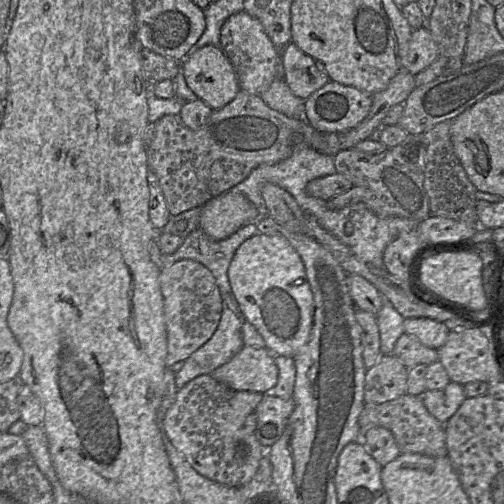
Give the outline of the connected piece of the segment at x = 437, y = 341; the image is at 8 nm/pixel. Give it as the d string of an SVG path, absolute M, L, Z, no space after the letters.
M427 317L405 318L404 331L416 337L423 345L434 349L445 344L450 332L444 323Z

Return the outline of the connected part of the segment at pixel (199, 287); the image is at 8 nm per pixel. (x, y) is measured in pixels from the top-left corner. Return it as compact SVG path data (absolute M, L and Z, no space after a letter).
M182 259L161 268L159 286L163 296L164 318L167 332L167 355L165 364L170 368L178 361L185 361L199 349L215 332L222 312L222 300L216 280L211 271L200 262Z

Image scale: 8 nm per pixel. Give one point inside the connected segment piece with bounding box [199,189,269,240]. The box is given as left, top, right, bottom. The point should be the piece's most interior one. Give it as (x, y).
(222, 215)

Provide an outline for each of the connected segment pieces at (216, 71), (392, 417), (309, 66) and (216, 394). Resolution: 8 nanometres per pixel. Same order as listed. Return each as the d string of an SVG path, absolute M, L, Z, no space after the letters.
M220 46L192 50L182 61L188 87L213 110L230 103L240 90L233 65Z
M405 393L381 404L364 402L358 425L361 434L372 427L387 428L393 434L401 453L419 453L434 457L447 455L445 425L428 412L421 396Z
M293 42L281 50L281 67L283 78L292 93L303 100L331 81L323 65L301 51Z
M210 374L200 375L178 389L174 403L164 416L163 431L173 446L202 476L229 487L244 485L252 480L259 468L263 457L263 445L254 433L243 432L242 426L246 417L255 411L263 396L260 392L234 391Z

